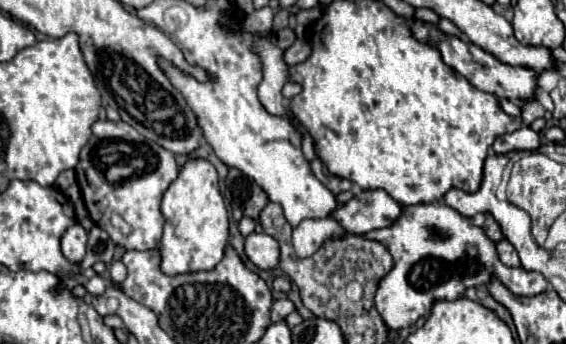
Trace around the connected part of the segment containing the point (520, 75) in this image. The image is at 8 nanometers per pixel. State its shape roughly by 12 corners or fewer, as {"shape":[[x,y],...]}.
{"shape":[[415,20],[417,40],[475,88],[511,102],[537,98],[537,72]]}

